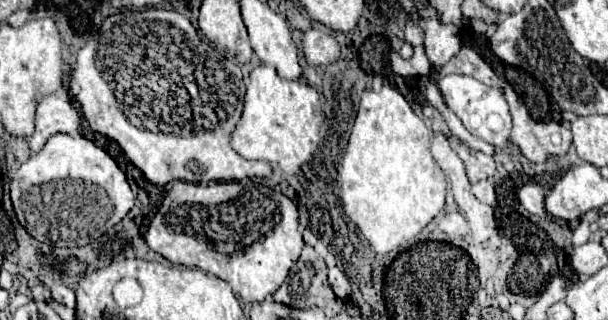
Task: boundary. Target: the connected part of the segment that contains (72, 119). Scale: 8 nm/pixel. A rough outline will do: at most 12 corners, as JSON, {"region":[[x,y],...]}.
{"region":[[51,94],[37,106],[29,138],[39,152],[53,134],[79,134],[71,98]]}

